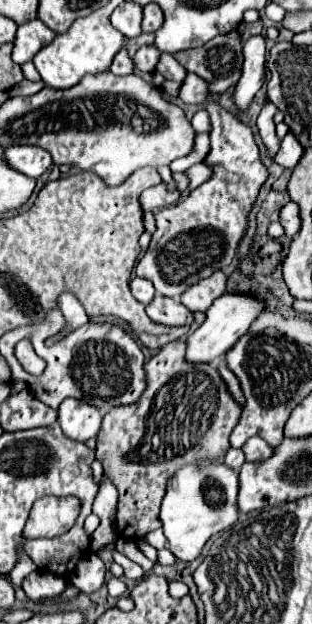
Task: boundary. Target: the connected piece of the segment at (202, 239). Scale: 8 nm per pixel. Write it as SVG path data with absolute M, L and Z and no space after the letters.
M215 101L211 105L211 109L207 109L207 111L209 111L209 119L211 119L211 151L207 155L207 163L213 169L213 177L207 183L203 183L201 187L193 189L187 195L187 199L183 199L181 203L165 207L155 215L157 231L153 233L149 249L145 251L145 255L141 257L141 261L135 267L135 275L149 279L153 283L155 291L165 297L179 297L183 291L187 291L199 279L205 279L213 271L217 271L233 261L235 247L247 229L249 203L255 203L261 183L265 183L265 179L267 179L267 169L263 167L263 163L259 159L259 147L253 139L251 129Z

